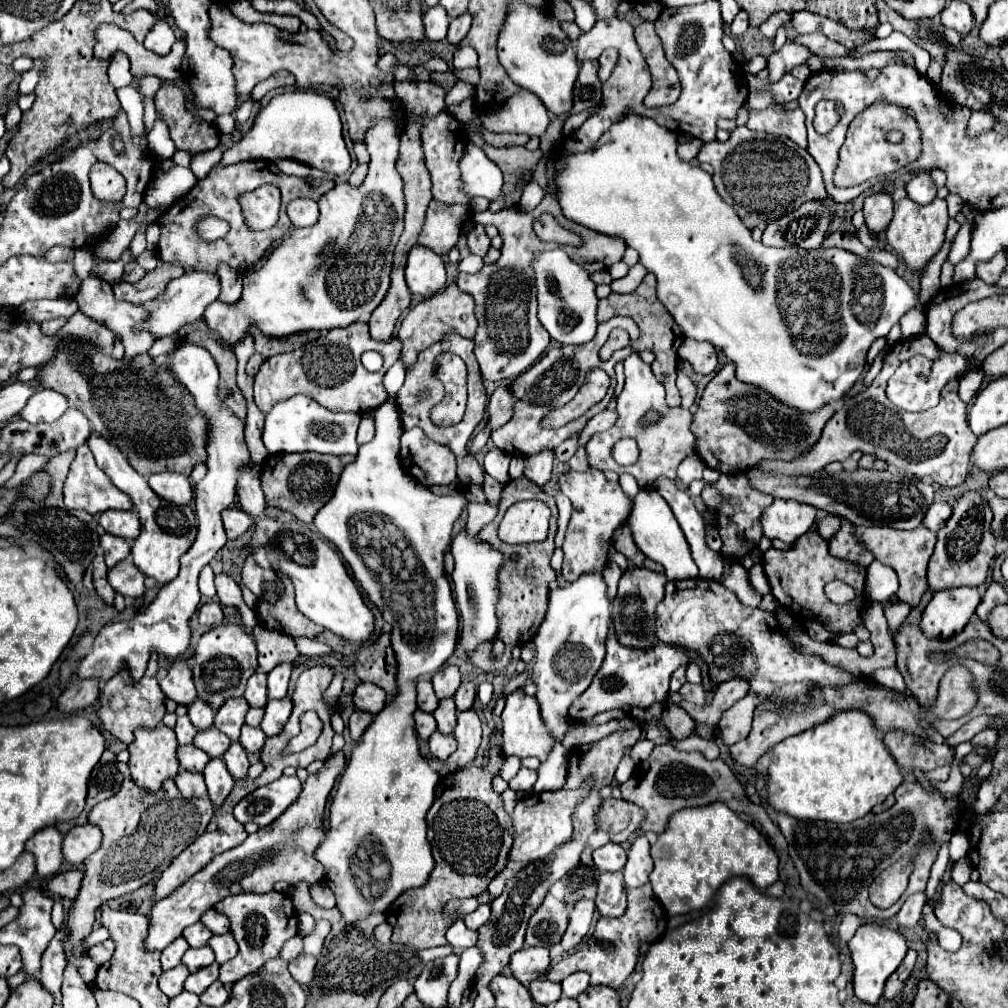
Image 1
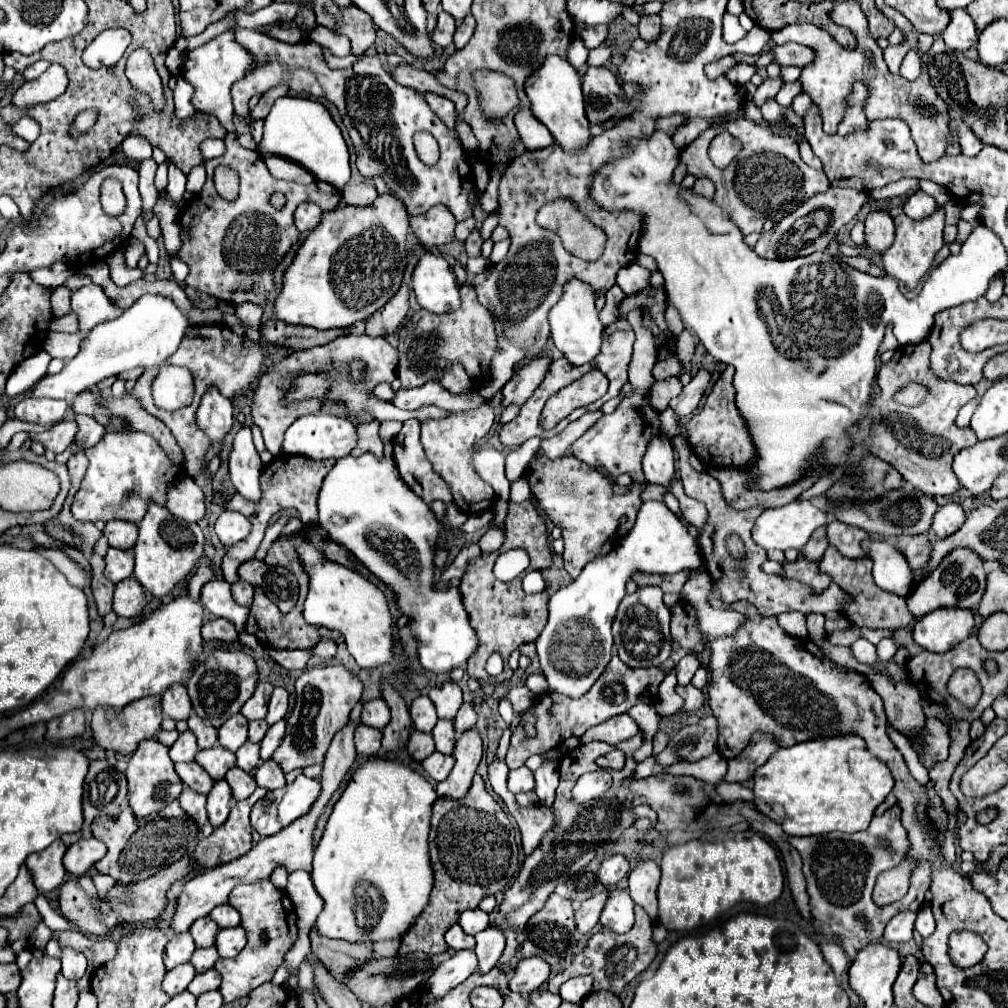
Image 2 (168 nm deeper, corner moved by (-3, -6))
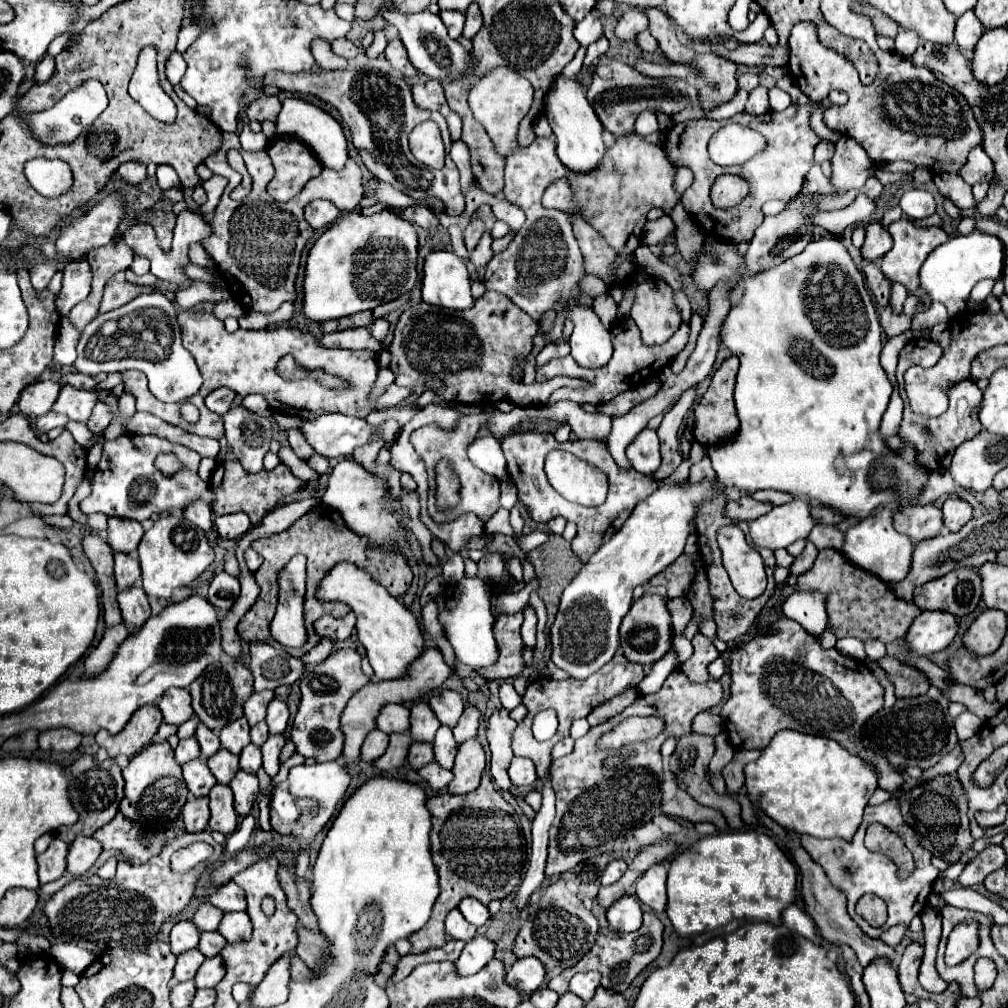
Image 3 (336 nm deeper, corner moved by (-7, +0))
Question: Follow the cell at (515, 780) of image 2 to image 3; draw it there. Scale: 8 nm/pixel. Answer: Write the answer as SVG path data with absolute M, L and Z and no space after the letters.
M514 758L508 768L508 776L514 786L532 786L536 782L536 772L534 772L532 760Z

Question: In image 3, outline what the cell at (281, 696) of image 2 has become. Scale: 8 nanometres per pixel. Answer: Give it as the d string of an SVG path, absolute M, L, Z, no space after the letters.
M272 700L266 714L266 724L270 734L284 734L288 724L288 706L282 700Z

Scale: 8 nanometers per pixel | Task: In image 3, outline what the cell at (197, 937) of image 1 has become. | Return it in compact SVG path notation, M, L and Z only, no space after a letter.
M204 902L204 904L198 906L192 922L194 922L200 930L216 930L218 924L220 924L220 920L222 920L222 916L224 916L224 912L220 912L220 908Z

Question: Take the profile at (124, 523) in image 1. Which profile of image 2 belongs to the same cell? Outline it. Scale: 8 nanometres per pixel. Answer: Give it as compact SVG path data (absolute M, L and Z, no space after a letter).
M110 520L104 526L104 536L108 538L108 544L112 548L120 548L120 550L128 550L136 544L138 538L138 526L126 520Z

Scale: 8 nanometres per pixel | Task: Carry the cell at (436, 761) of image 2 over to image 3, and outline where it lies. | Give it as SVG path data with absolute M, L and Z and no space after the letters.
M434 762L434 764L424 766L418 774L420 774L420 776L428 782L428 786L430 786L430 788L434 788L434 790L442 790L442 788L444 788L444 786L448 786L448 784L450 784L450 780L452 780L452 772L450 772L450 770L440 768L436 762Z

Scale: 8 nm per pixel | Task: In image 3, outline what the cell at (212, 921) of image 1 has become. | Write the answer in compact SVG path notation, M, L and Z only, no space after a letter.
M234 880L218 886L212 892L212 896L208 898L208 902L214 904L216 908L220 908L222 912L240 912L240 910L246 910L244 890Z

